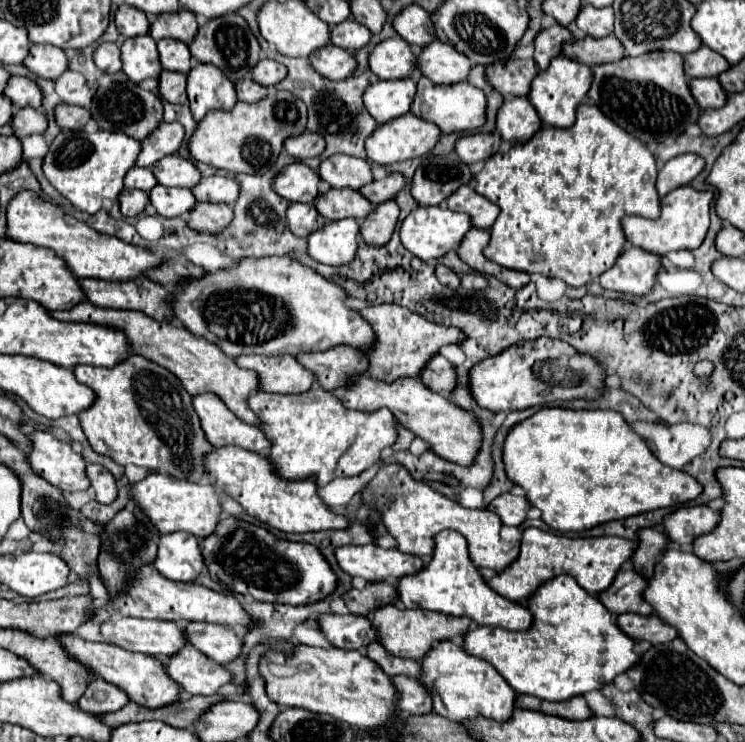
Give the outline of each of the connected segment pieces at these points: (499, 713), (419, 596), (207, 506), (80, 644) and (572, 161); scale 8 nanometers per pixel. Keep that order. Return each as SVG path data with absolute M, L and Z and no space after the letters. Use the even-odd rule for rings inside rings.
M445 640L439 642L439 646L433 648L429 654L425 654L421 664L423 664L421 682L429 688L433 696L433 710L439 716L463 724L471 722L477 716L497 722L507 722L511 718L519 694L503 680L503 676L487 660L475 658L467 654L463 648Z
M445 530L435 536L435 552L431 560L421 572L401 578L397 582L397 588L405 608L423 608L449 616L467 616L479 626L499 626L515 632L529 630L533 624L531 612L523 604L511 602L505 596L497 594L493 588L489 588L489 584L469 558L465 538L461 538L461 534L453 530Z
M149 474L145 480L133 484L133 498L161 534L185 530L203 540L213 534L221 518L221 498L211 484L193 484L165 474Z
M61 634L57 636L59 642L65 646L65 650L69 654L73 654L73 658L77 658L81 664L89 666L99 678L119 686L121 690L127 692L129 700L145 706L145 708L157 708L157 706L167 706L169 702L177 702L179 700L179 692L181 686L169 678L167 670L165 670L165 662L149 656L149 654L137 654L137 652L129 652L125 648L119 646L111 646L111 644L99 644L99 642L87 642L81 638L75 638L71 634Z
M583 102L577 108L577 120L571 128L553 128L553 126L543 126L541 130L537 130L537 134L525 142L525 144L517 144L513 146L509 152L497 152L493 156L489 156L485 160L485 166L479 174L473 176L475 184L475 192L479 192L481 196L489 198L493 204L497 204L501 208L499 218L495 220L493 228L491 228L491 240L489 246L483 250L485 258L497 262L499 266L511 268L511 270L523 270L527 274L543 274L547 278L561 278L563 282L567 282L569 286L585 286L591 280L597 280L605 270L609 270L617 256L623 252L623 244L625 244L625 236L621 230L621 218L623 216L645 216L645 218L659 218L661 214L661 204L659 204L659 196L655 190L655 180L657 180L657 166L655 166L655 158L653 154L647 150L647 146L633 138L631 134L627 134L625 130L621 130L621 126L617 126L613 120L605 118L605 114L601 114L601 110L597 110L597 106Z

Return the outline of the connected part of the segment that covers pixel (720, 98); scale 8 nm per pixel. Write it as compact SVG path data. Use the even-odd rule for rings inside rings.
M693 78L689 80L689 90L699 104L699 108L721 108L727 100L725 90L721 90L717 78Z

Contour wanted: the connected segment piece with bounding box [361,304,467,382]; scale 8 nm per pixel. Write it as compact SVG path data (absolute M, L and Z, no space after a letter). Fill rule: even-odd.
M379 304L379 306L369 306L361 310L361 316L373 326L377 334L375 346L365 354L369 360L369 374L377 380L383 382L393 382L397 378L415 378L421 376L421 370L427 366L429 358L433 358L441 346L447 344L461 344L467 336L449 326L441 326L435 322L429 322L421 318L419 314L413 314L411 310L405 310L403 306L397 304Z

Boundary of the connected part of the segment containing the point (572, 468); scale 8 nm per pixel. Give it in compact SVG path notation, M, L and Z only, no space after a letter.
M543 408L531 418L519 422L505 440L507 476L527 492L531 506L543 512L543 520L557 532L583 532L611 520L645 514L657 508L669 508L695 500L703 486L687 472L659 462L647 442L631 430L625 418L613 410L565 410Z

